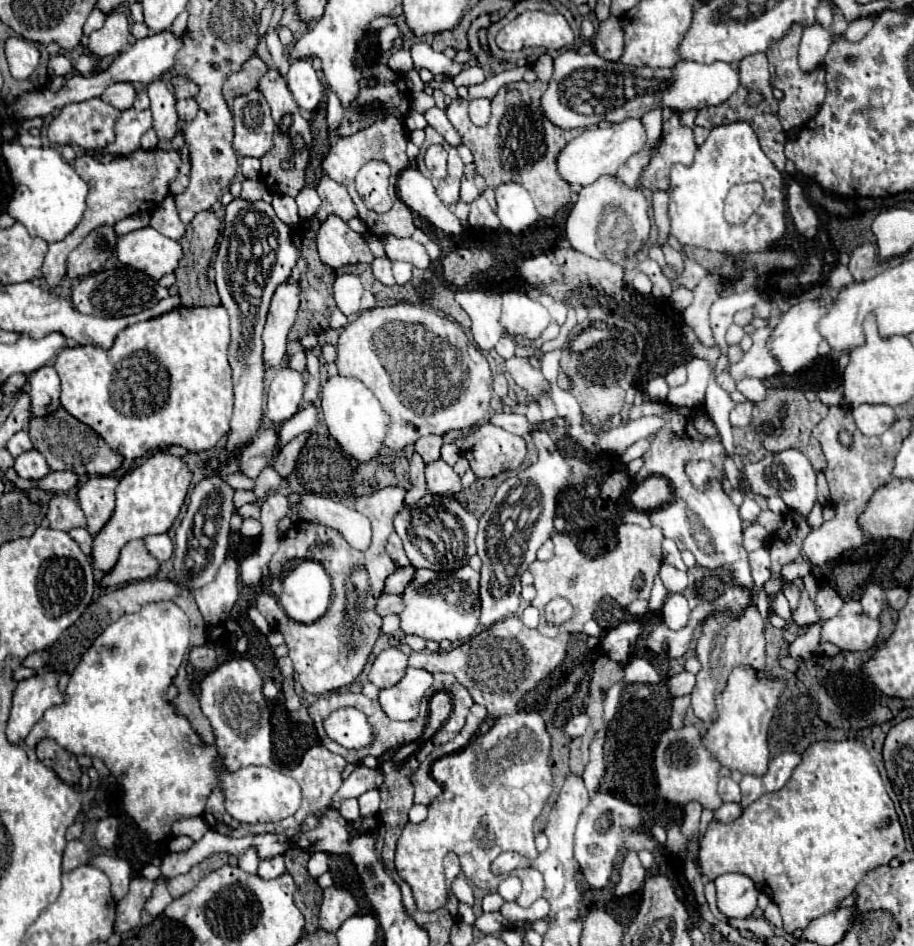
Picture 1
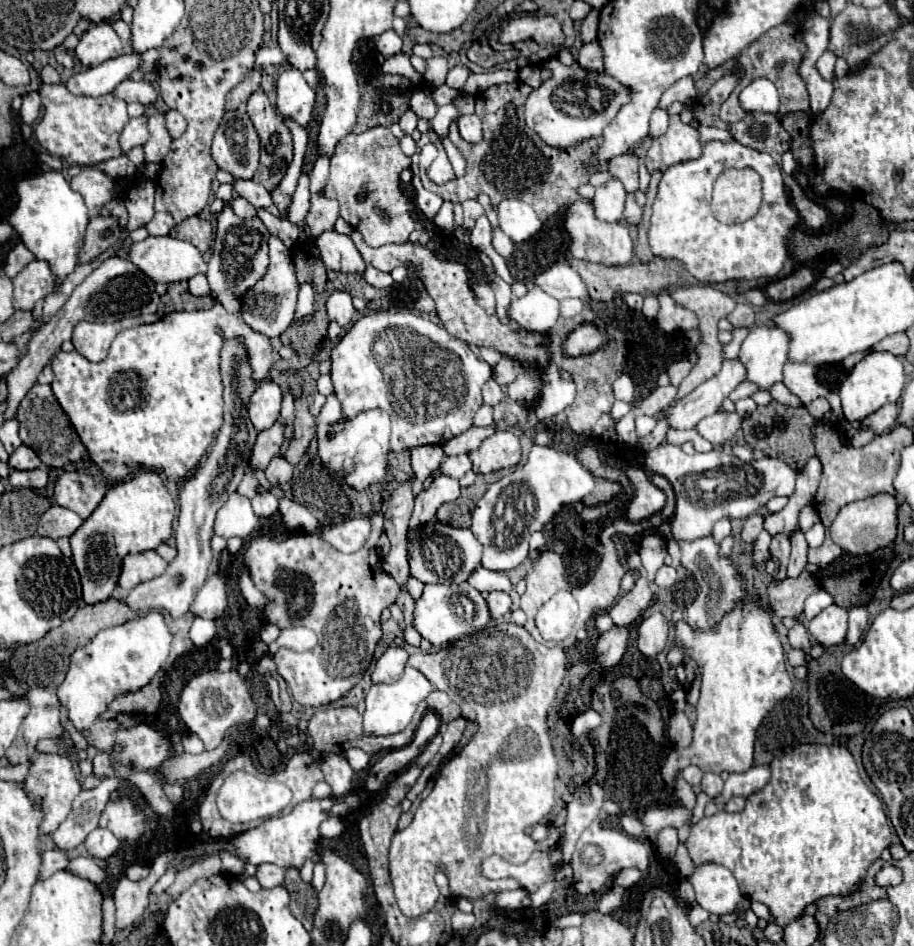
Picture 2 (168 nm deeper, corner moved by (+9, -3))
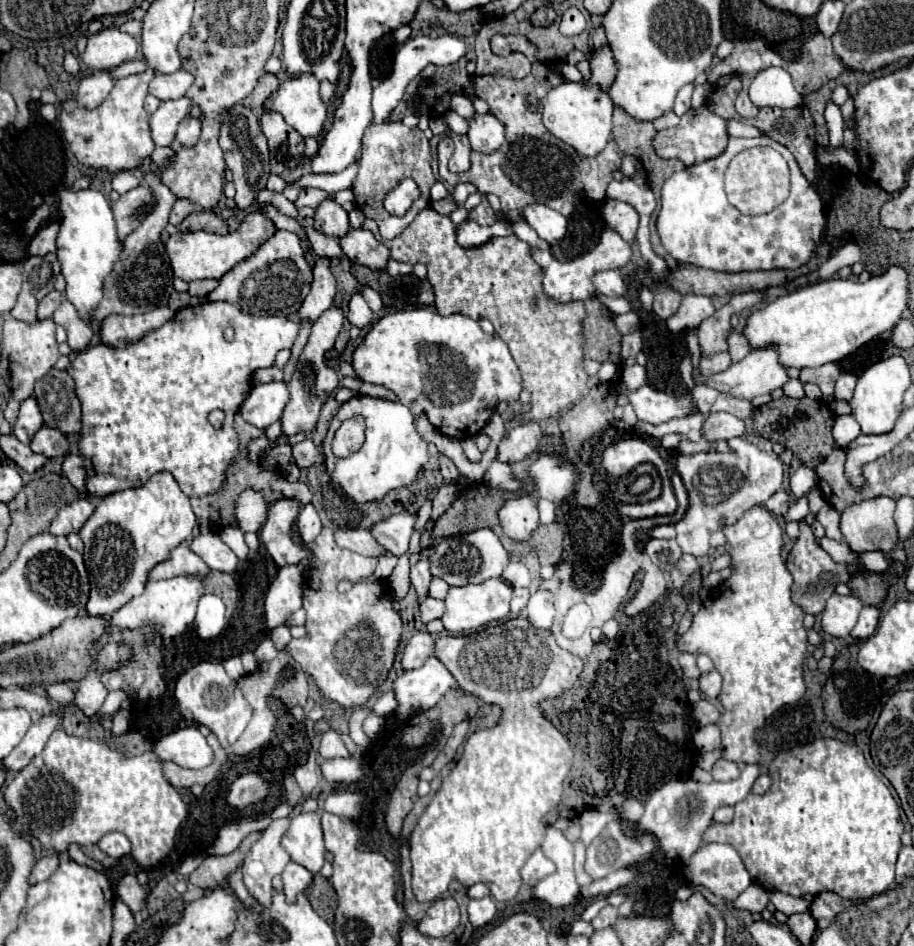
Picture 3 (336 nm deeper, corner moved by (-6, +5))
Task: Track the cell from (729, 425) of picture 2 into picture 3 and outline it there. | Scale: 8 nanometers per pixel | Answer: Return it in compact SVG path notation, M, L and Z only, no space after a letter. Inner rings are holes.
M714 412L704 422L708 440L730 440L736 436L744 436L744 428L744 420L730 412Z

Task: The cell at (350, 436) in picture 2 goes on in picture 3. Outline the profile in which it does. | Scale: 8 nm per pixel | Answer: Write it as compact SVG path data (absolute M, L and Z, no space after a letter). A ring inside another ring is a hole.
M354 396L348 402L344 402L330 424L330 430L322 446L326 456L326 468L332 476L332 482L338 484L354 502L378 500L392 488L412 484L422 466L428 462L428 444L418 436L410 410L400 402L372 396ZM354 414L362 414L366 418L366 442L358 452L346 458L336 458L330 448L332 436L340 428L340 424Z

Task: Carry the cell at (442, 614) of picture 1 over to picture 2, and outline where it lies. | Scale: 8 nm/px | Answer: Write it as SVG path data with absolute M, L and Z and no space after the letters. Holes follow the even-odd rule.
M463 582L461 586L427 584L423 590L423 596L415 604L415 628L423 638L427 638L437 648L449 646L467 634L479 632L489 622L491 622L491 616L489 616L485 598L481 596L479 590L475 590L467 582Z

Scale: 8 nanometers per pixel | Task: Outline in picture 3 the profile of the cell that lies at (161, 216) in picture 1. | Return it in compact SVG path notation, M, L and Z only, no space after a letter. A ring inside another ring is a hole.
M178 200L178 202L172 206L172 212L170 212L170 224L178 226L192 210L194 210L194 206L192 206L188 200Z

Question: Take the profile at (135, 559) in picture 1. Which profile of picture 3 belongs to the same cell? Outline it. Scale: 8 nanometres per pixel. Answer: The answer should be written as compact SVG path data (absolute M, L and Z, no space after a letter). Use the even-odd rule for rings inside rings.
M186 542L176 546L168 558L168 562L160 562L160 566L154 566L148 574L148 580L164 580L174 578L180 574L200 574L206 576L210 568L188 548Z

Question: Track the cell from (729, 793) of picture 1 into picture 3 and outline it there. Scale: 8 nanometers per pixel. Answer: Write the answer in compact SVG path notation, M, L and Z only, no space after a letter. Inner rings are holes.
M718 760L718 762L714 764L714 768L712 768L712 776L714 776L714 780L718 780L718 782L726 782L726 780L738 778L738 776L740 776L740 770L738 770L738 766L736 766L734 762L730 762L730 760Z

